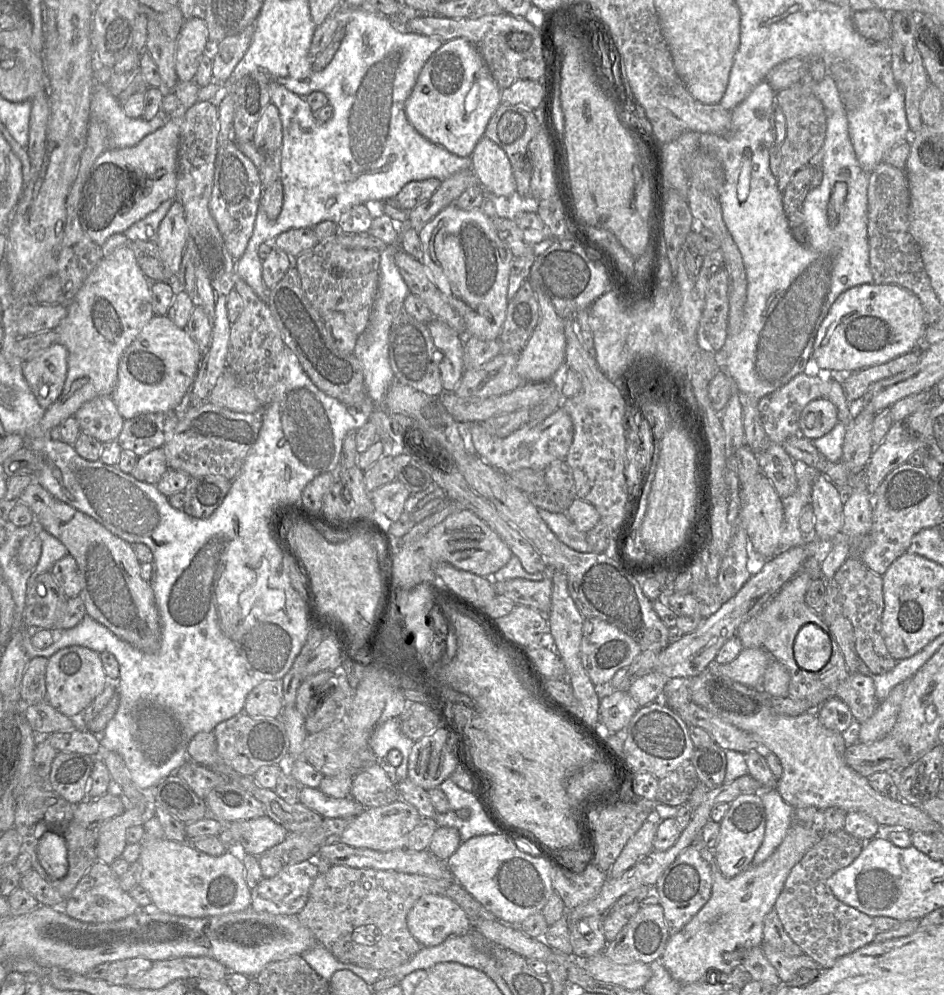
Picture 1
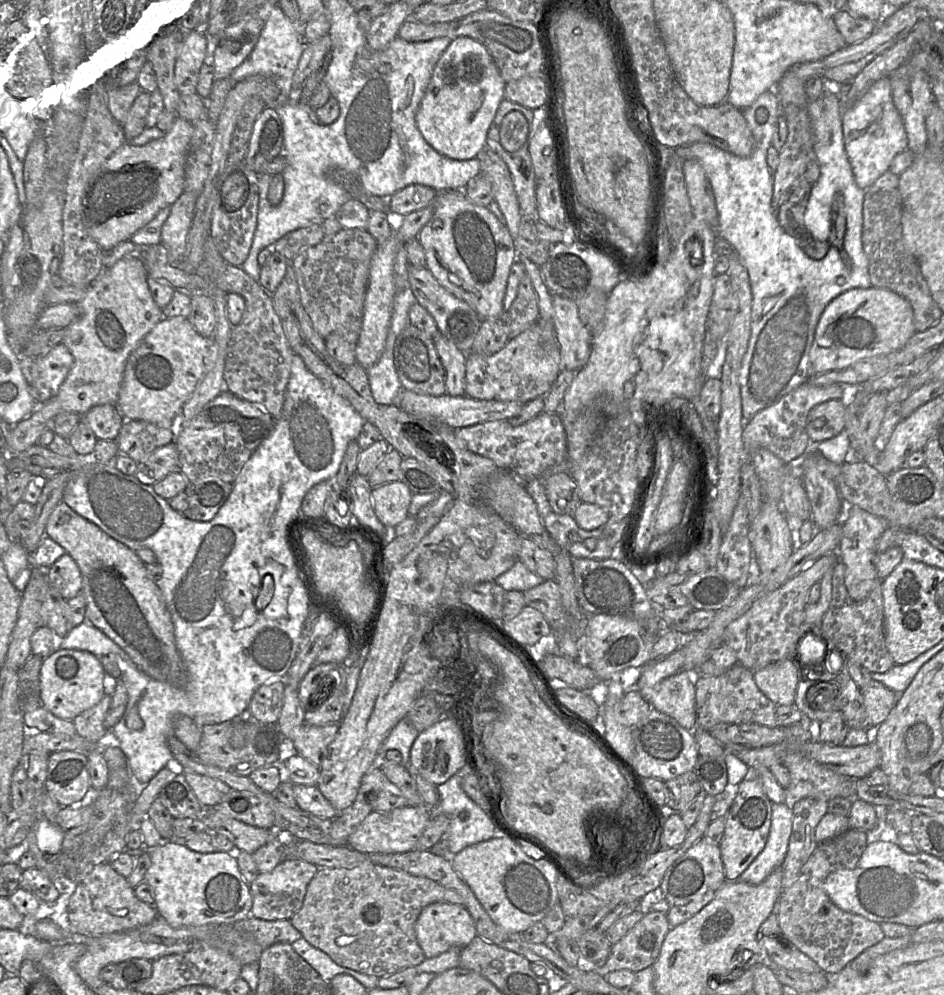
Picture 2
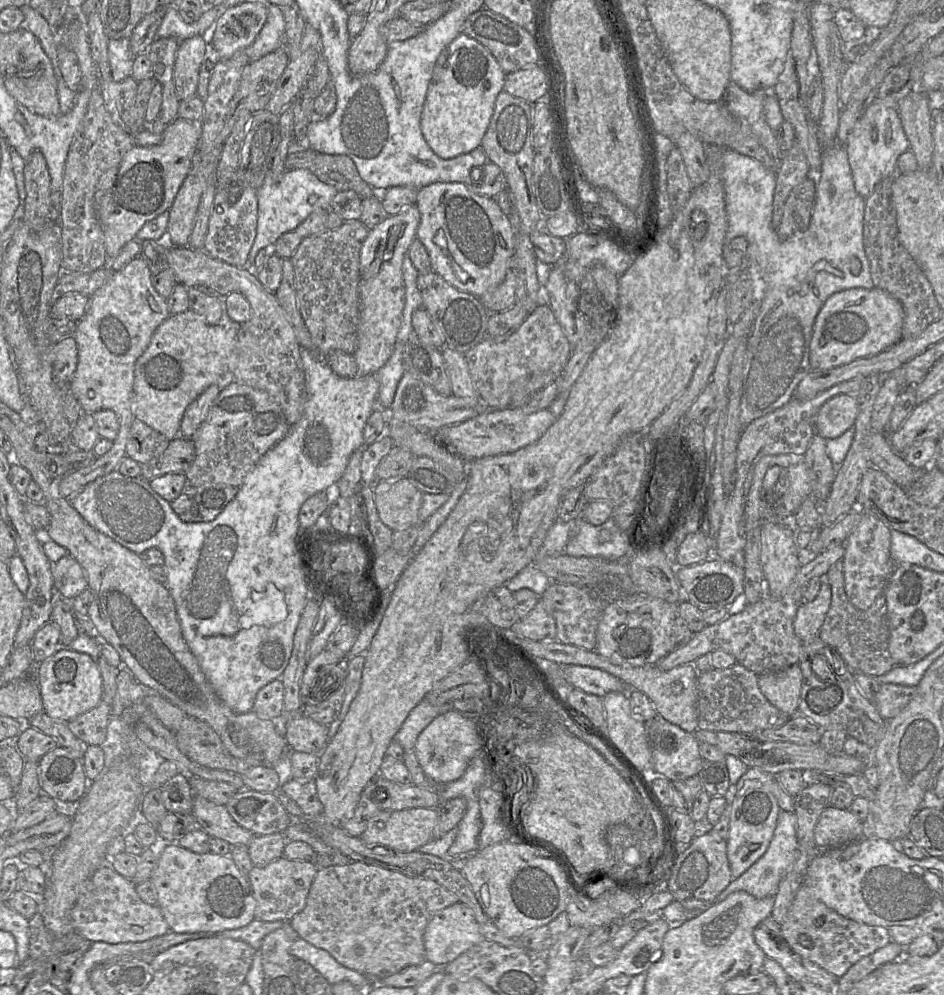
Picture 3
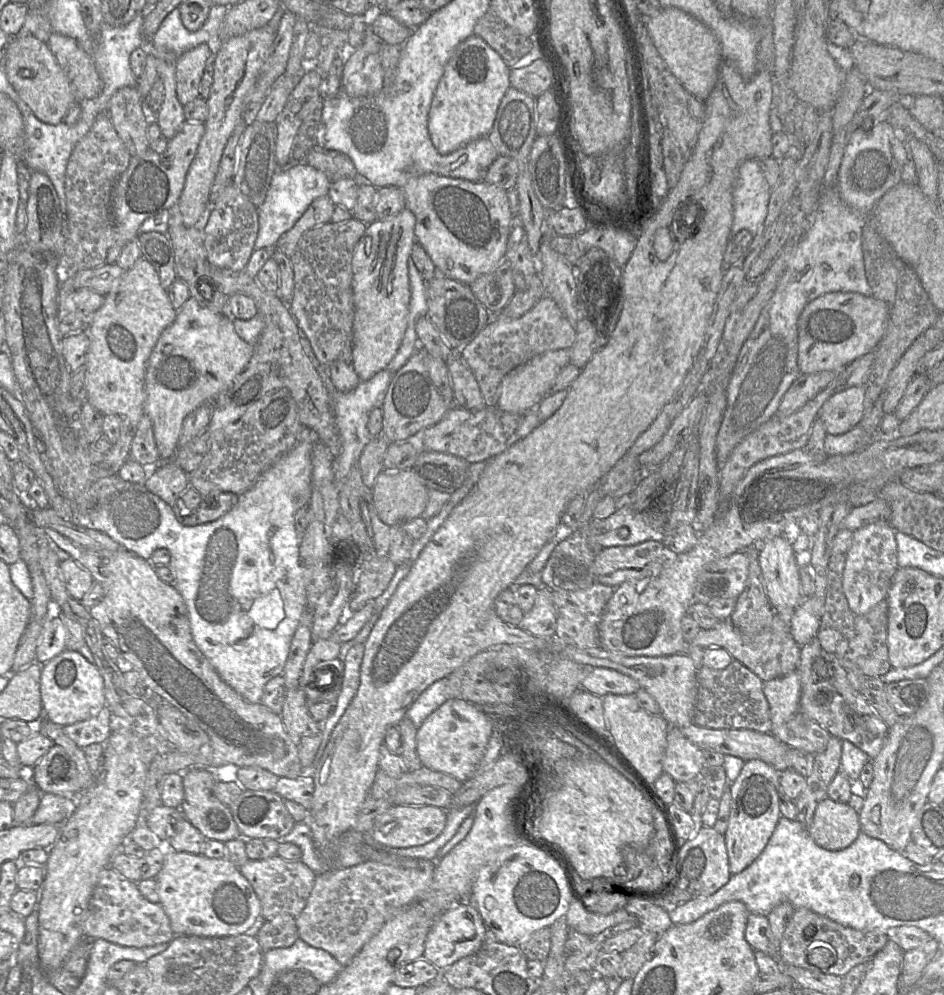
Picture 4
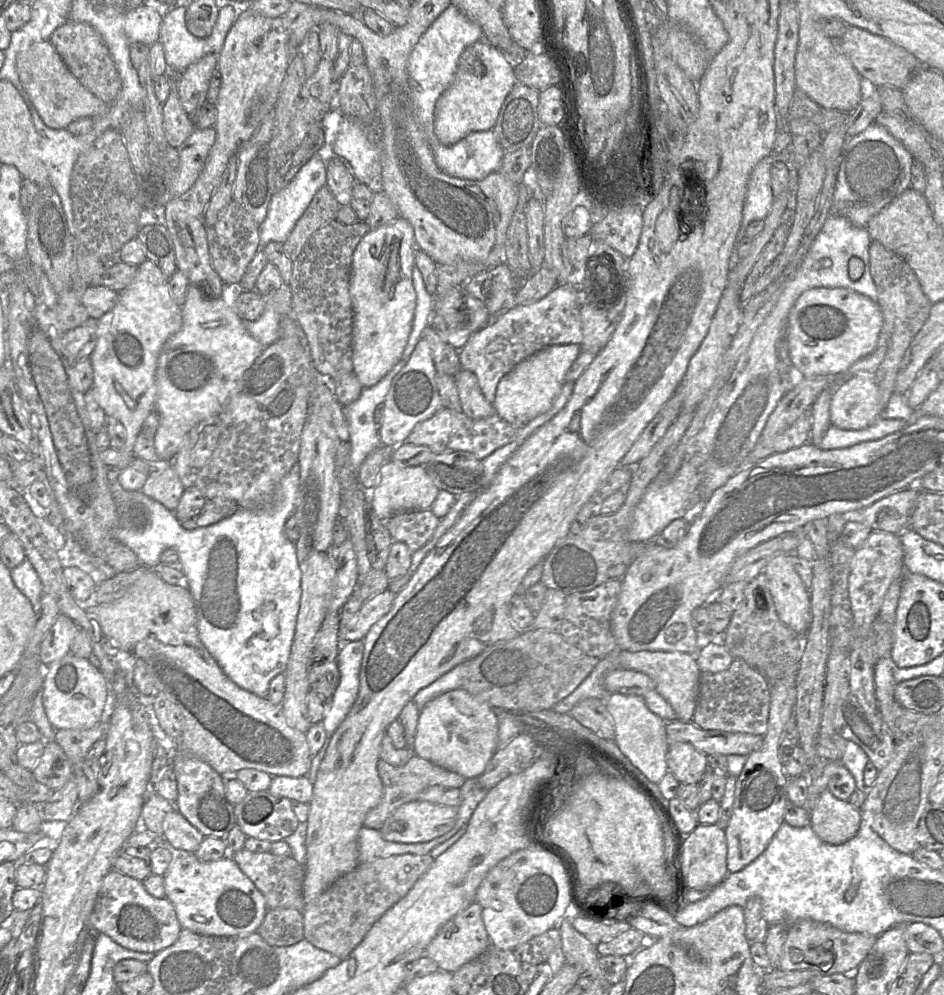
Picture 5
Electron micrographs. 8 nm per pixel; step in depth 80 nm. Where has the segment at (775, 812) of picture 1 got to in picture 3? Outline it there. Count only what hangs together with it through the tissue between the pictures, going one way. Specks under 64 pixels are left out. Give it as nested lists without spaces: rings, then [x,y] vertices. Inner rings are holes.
[[[780,810],[773,836],[766,851],[739,877],[732,878],[728,886],[715,897],[710,906],[724,900],[736,891],[745,891],[758,899],[775,897],[780,881],[791,869],[797,857],[796,824],[797,818],[794,812]]]

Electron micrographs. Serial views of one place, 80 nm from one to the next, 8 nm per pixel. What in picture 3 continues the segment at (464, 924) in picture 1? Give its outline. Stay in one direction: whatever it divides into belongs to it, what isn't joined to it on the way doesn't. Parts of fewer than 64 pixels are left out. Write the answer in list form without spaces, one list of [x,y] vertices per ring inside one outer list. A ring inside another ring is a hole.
[[[458,902],[436,913],[424,932],[425,959],[445,966],[485,939],[473,911]]]

